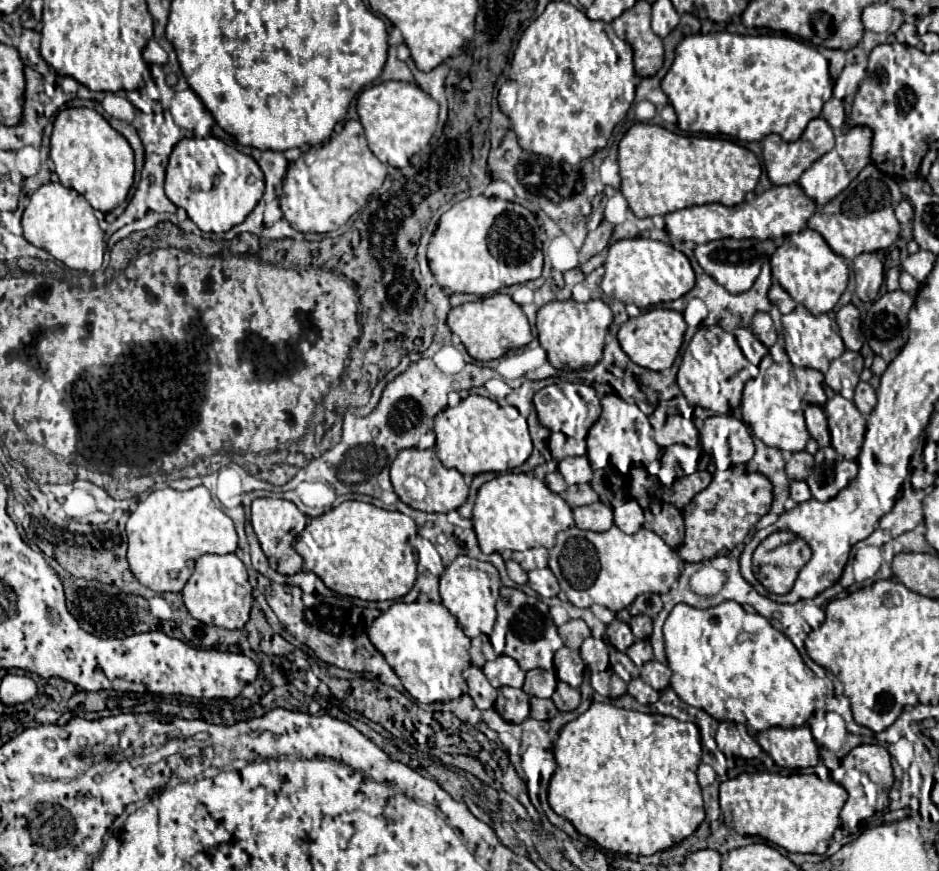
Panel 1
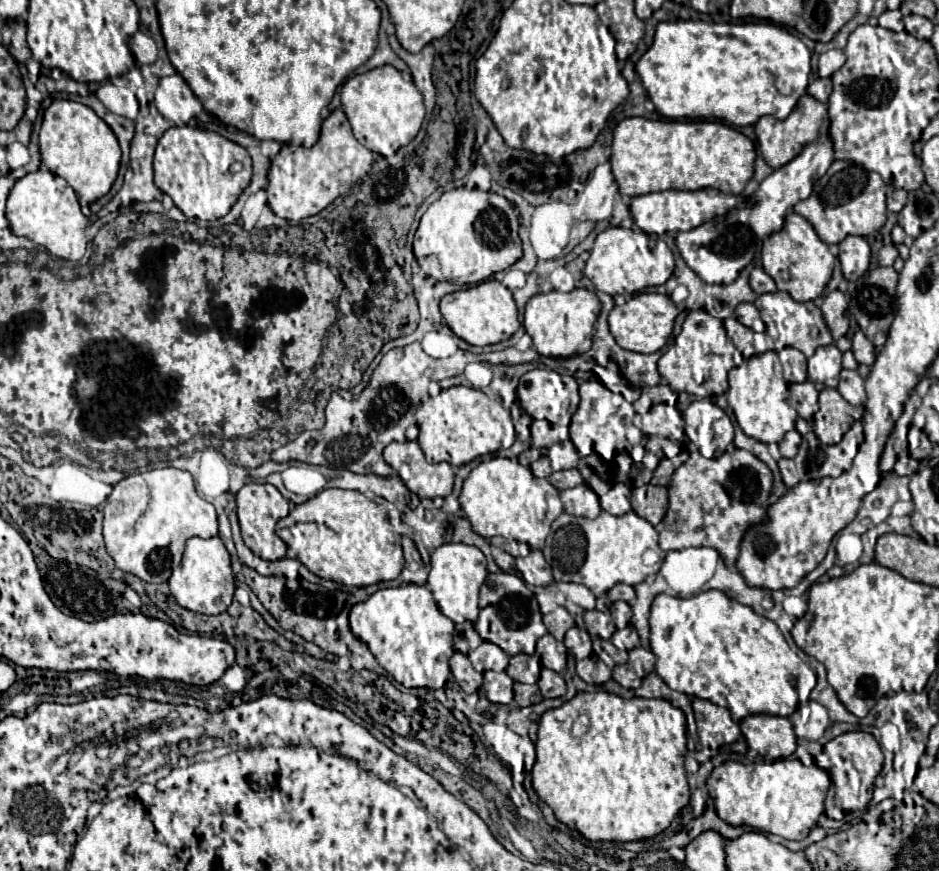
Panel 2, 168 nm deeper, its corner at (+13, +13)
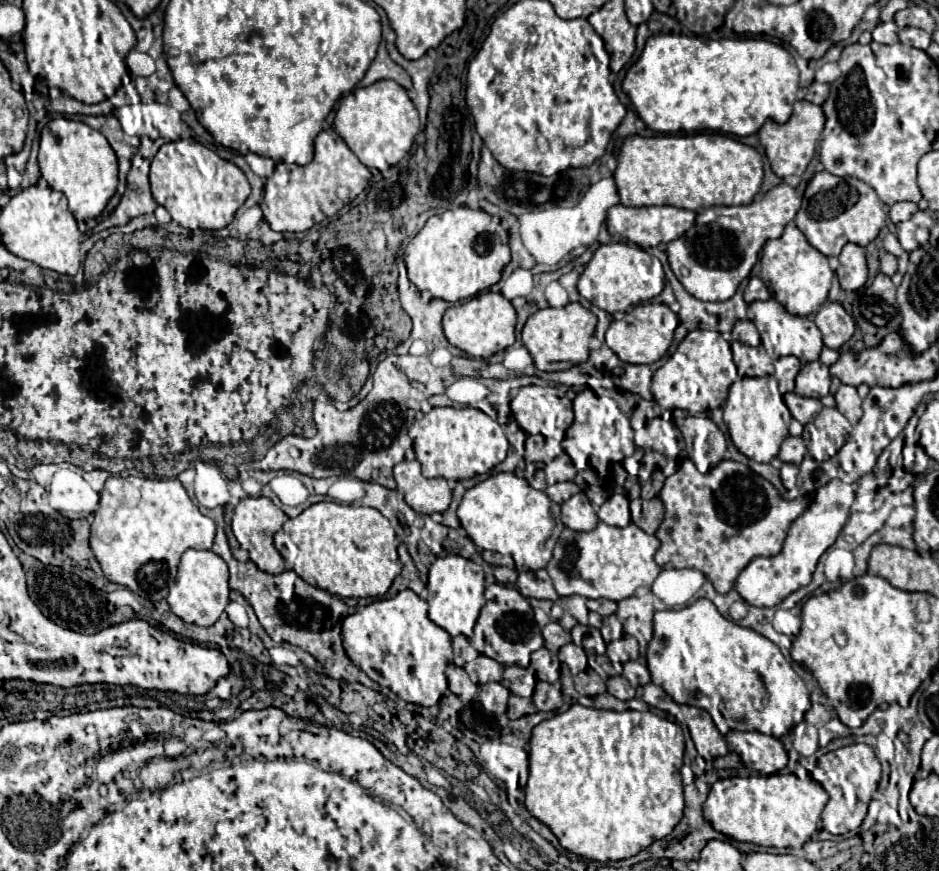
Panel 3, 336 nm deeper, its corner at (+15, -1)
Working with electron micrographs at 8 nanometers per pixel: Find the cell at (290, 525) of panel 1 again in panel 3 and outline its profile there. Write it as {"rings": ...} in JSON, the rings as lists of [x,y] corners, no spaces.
{"rings":[[[246,497],[234,509],[234,517],[232,517],[234,537],[238,539],[240,547],[248,551],[248,555],[256,563],[256,567],[266,573],[282,573],[284,571],[284,559],[276,551],[272,537],[276,531],[282,529],[286,519],[288,519],[288,515],[282,509],[278,509],[268,497]]]}

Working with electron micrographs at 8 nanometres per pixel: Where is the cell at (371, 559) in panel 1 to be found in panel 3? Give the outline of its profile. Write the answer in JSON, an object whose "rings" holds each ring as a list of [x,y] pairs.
{"rings":[[[320,501],[304,509],[298,517],[288,519],[284,527],[274,535],[274,545],[278,553],[284,557],[286,569],[296,571],[306,583],[320,587],[328,593],[334,593],[342,599],[346,597],[382,597],[394,577],[402,571],[396,547],[400,539],[396,537],[394,529],[390,527],[388,519],[372,509],[372,507],[354,507],[354,505],[340,505],[334,501]]]}

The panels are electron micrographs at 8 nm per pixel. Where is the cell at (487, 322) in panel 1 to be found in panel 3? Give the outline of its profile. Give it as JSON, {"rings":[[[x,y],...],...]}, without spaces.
{"rings":[[[484,291],[466,303],[452,305],[442,317],[442,327],[444,327],[446,339],[454,347],[462,349],[472,357],[492,357],[494,353],[514,343],[516,309],[508,299],[504,299],[504,295],[494,291]]]}

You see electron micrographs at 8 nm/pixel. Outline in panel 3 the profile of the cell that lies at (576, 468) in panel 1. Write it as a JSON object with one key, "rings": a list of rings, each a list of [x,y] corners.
{"rings":[[[560,453],[556,459],[552,459],[544,471],[548,485],[554,485],[558,481],[572,481],[576,475],[576,467],[566,453]]]}

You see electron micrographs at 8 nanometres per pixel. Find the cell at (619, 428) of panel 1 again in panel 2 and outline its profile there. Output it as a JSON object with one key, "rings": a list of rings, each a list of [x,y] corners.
{"rings":[[[584,381],[580,385],[580,399],[582,401],[578,405],[578,411],[572,415],[570,423],[570,439],[576,445],[580,457],[590,455],[594,451],[604,461],[612,461],[618,453],[630,449],[628,441],[632,441],[632,446],[641,442],[643,434],[633,423],[633,405],[620,393],[612,393],[600,381]]]}

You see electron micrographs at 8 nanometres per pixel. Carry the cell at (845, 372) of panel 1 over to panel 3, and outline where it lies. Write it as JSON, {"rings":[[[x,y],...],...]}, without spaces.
{"rings":[[[812,361],[812,363],[806,363],[800,375],[796,377],[794,393],[800,397],[822,399],[824,395],[828,395],[828,389],[830,389],[828,367],[822,365],[820,361]]]}

